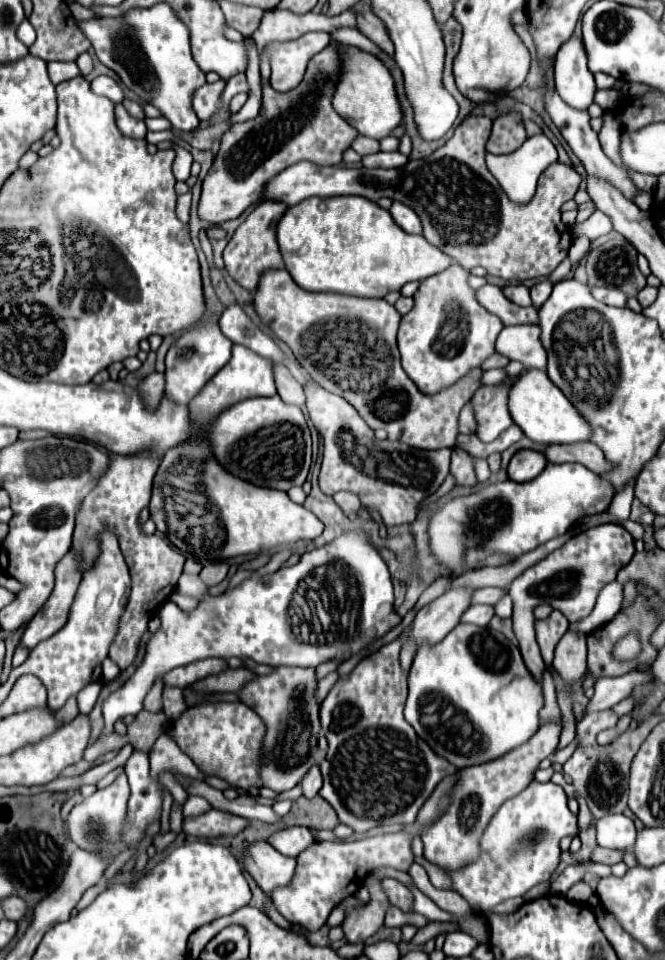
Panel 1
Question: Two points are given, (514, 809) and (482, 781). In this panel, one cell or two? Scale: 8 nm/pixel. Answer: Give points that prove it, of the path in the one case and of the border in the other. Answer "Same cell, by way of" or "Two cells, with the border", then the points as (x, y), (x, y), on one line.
Two cells, with the border (462, 869), (475, 863), (481, 855), (480, 839), (496, 811), (506, 801), (518, 795), (520, 791), (523, 791), (534, 780)

